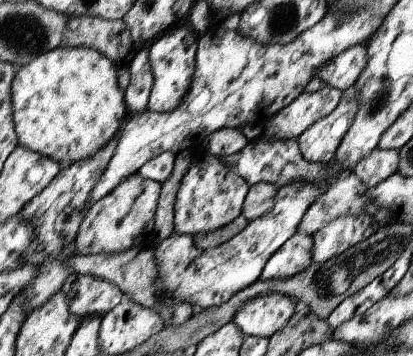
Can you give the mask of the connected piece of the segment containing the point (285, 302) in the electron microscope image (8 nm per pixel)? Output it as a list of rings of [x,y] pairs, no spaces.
[[[281,293],[258,296],[246,302],[233,316],[232,322],[245,336],[271,338],[293,318],[298,304]]]

